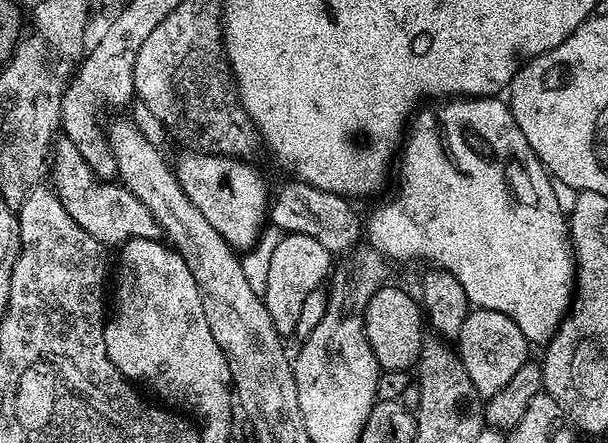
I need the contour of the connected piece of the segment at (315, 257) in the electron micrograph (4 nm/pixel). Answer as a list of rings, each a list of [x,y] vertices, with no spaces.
[[[284,234],[277,249],[273,250],[262,300],[269,309],[269,317],[273,317],[273,325],[279,330],[280,335],[294,336],[305,297],[320,290],[332,274],[331,259],[333,259],[332,251],[325,249],[321,241],[313,241],[313,237],[304,235]]]

